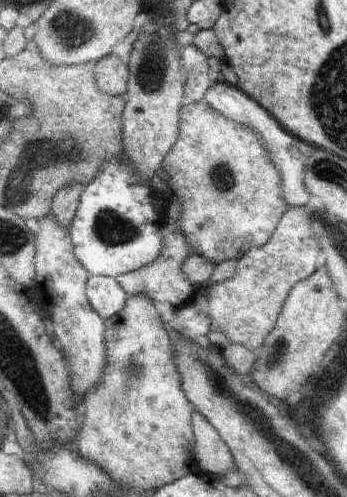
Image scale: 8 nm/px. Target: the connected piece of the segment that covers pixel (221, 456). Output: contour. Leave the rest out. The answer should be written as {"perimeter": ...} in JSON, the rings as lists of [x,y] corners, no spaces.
{"perimeter":[[[199,411],[193,413],[192,426],[196,441],[194,456],[200,473],[224,474],[237,471],[229,448]]]}

